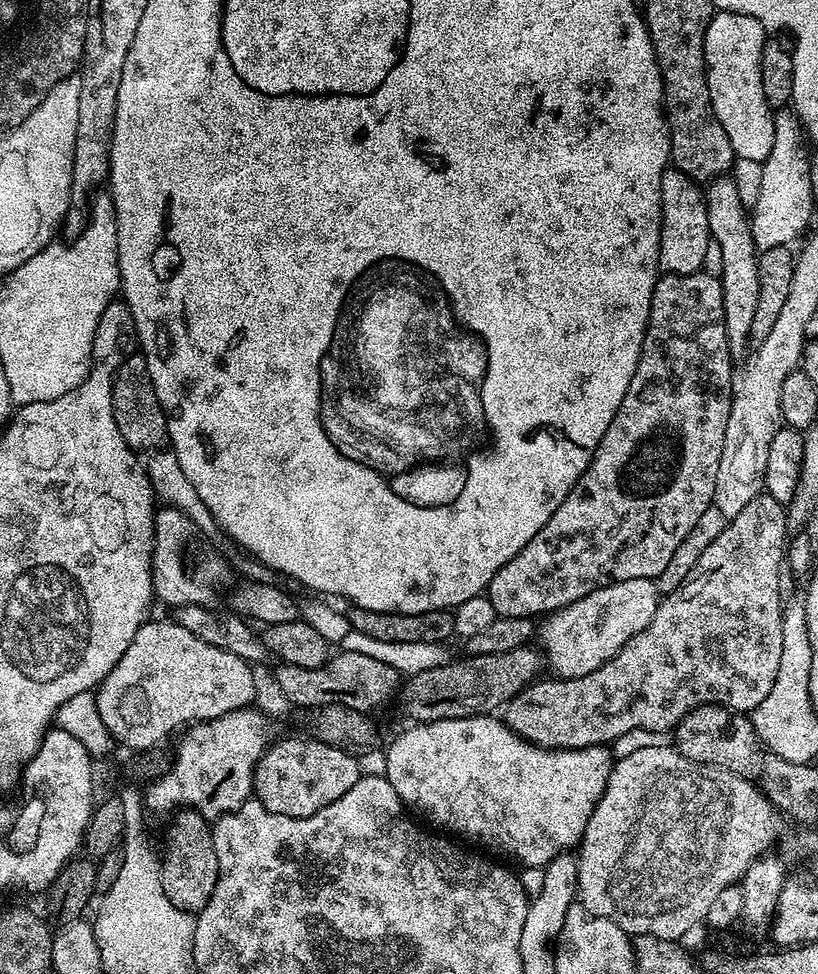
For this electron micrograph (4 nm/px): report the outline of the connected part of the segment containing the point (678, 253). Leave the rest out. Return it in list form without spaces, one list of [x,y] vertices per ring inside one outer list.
[[[669,167],[662,174],[660,187],[660,272],[674,274],[694,274],[701,271],[706,259],[706,246],[710,242],[707,228],[707,210],[703,193],[699,192],[697,181],[677,168]]]

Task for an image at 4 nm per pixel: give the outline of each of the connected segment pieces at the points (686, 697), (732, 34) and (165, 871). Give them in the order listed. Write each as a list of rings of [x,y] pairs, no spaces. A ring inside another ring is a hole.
[[[761,494],[751,499],[739,511],[737,517],[729,519],[725,523],[722,534],[718,534],[718,538],[714,538],[714,542],[710,542],[710,546],[706,546],[702,558],[698,558],[698,566],[694,566],[694,570],[690,570],[686,582],[682,582],[682,586],[678,586],[678,590],[667,593],[661,599],[660,604],[656,607],[654,618],[650,618],[650,626],[646,626],[646,630],[634,634],[634,638],[630,638],[630,642],[626,642],[626,646],[622,646],[622,650],[618,650],[618,654],[614,654],[614,658],[610,658],[610,662],[606,662],[590,674],[582,674],[582,678],[574,678],[573,680],[559,678],[544,680],[545,678],[540,678],[529,684],[513,700],[504,705],[502,709],[504,723],[514,729],[523,740],[529,740],[537,748],[589,748],[595,744],[611,745],[613,740],[622,738],[622,734],[630,734],[630,730],[667,733],[667,728],[668,731],[675,729],[687,712],[703,704],[720,704],[723,708],[730,708],[734,712],[751,714],[758,706],[758,702],[762,702],[762,698],[766,698],[766,694],[770,694],[770,689],[774,686],[774,678],[778,674],[778,662],[782,659],[784,610],[778,594],[778,572],[779,567],[786,562],[786,545],[789,539],[790,527],[785,505],[778,503],[773,496],[767,494]]]
[[[717,11],[710,26],[706,26],[704,65],[708,71],[710,102],[718,122],[722,122],[722,130],[726,130],[726,138],[730,138],[736,160],[750,158],[750,162],[763,162],[770,154],[770,146],[774,146],[774,110],[766,102],[766,94],[762,94],[762,50],[765,39],[766,30],[758,18],[737,12]]]
[[[192,808],[177,811],[169,820],[164,854],[159,861],[162,889],[178,909],[198,914],[210,902],[218,882],[218,853],[214,851],[212,829],[209,821]]]

